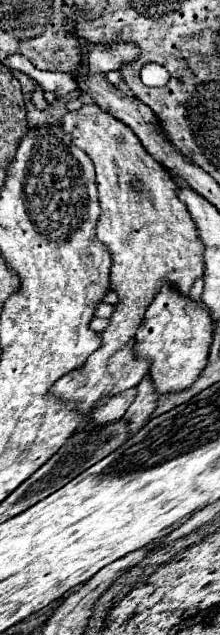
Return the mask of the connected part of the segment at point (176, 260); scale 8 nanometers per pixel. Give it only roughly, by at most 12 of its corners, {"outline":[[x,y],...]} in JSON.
{"outline":[[96,103],[62,127],[94,161],[120,297],[102,347],[52,395],[88,413],[136,387],[136,329],[204,245],[174,177]]}

